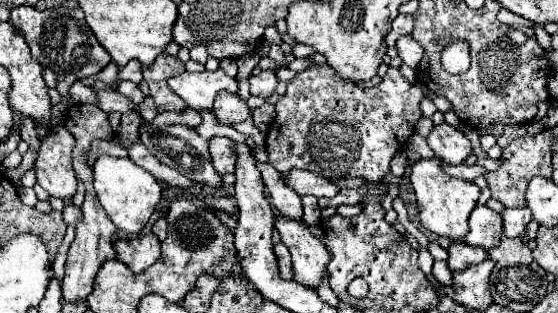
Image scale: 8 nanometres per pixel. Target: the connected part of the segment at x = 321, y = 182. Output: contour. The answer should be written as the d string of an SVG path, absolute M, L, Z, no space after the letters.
M292 170L288 174L282 174L282 180L286 182L286 186L290 186L292 190L298 192L298 196L310 194L316 198L334 198L340 190L326 178L308 172L308 170Z

